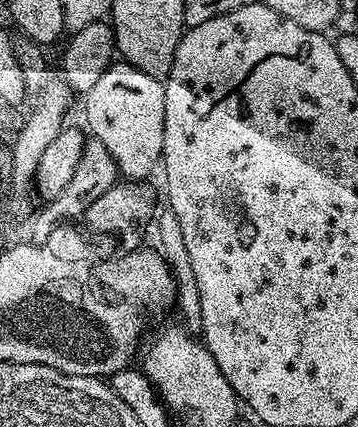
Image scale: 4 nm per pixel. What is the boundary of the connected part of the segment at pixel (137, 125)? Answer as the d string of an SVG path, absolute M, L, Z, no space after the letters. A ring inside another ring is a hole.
M112 63L101 74L97 86L86 93L87 124L85 128L94 139L109 150L113 162L119 167L120 177L140 182L148 179L151 171L163 159L165 142L165 90L164 81L141 74L131 64Z

